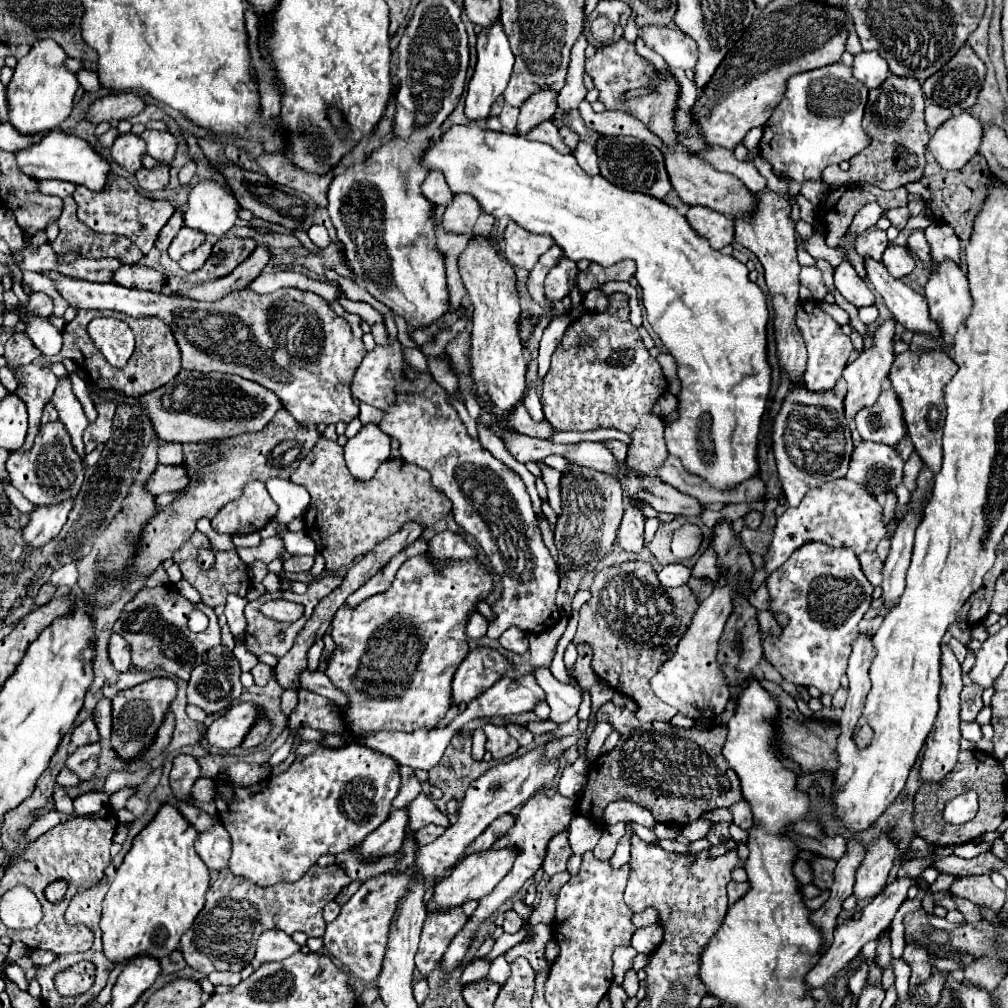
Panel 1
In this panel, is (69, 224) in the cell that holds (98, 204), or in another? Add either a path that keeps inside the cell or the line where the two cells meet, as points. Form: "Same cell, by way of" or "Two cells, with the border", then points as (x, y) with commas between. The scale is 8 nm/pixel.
Two cells, with the border (73, 195), (77, 204), (77, 215), (79, 215), (79, 219), (90, 230), (102, 234), (126, 236), (145, 255)

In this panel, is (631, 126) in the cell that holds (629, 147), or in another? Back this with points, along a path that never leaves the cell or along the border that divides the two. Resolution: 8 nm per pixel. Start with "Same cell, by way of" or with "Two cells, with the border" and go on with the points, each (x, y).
Two cells, with the border (603, 135), (630, 135), (634, 138), (643, 140), (644, 142), (647, 142), (648, 144), (655, 146), (656, 148), (659, 148), (663, 153)

